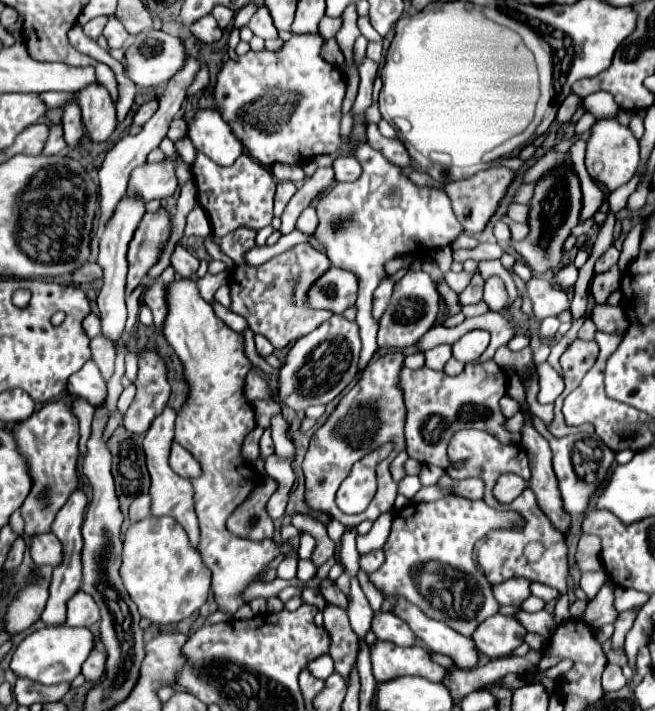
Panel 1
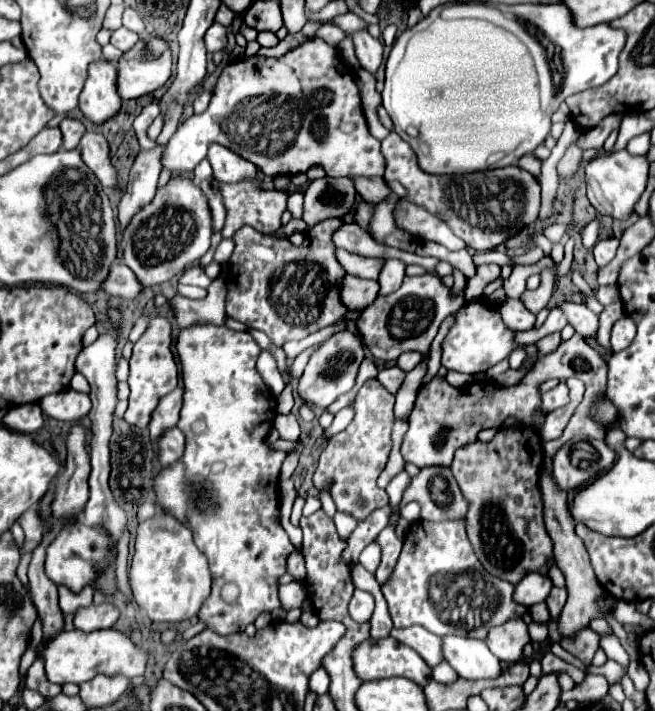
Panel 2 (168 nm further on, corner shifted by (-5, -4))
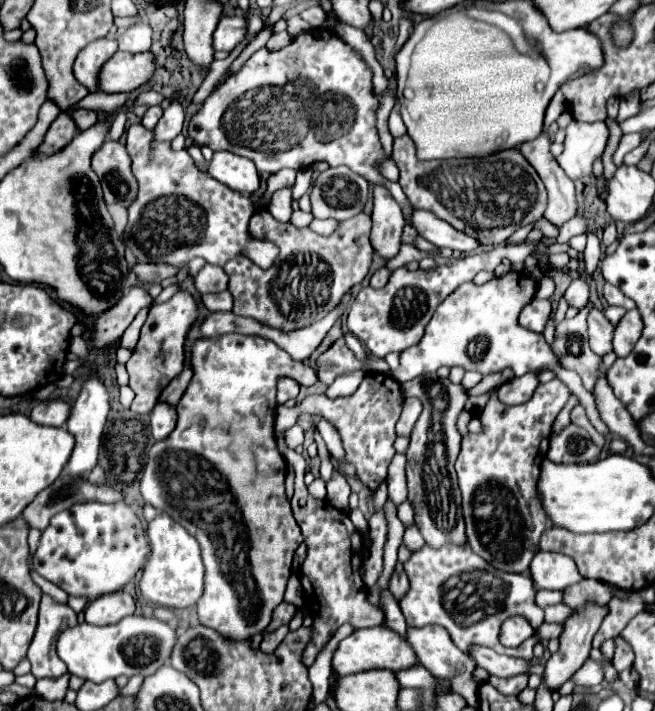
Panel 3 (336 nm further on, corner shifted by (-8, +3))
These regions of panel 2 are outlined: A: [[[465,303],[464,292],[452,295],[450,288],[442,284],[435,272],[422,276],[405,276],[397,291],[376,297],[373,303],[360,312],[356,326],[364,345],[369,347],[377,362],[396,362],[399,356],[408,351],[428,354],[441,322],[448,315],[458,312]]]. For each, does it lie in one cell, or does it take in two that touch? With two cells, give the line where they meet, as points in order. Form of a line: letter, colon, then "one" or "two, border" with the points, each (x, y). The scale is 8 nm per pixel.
A: one

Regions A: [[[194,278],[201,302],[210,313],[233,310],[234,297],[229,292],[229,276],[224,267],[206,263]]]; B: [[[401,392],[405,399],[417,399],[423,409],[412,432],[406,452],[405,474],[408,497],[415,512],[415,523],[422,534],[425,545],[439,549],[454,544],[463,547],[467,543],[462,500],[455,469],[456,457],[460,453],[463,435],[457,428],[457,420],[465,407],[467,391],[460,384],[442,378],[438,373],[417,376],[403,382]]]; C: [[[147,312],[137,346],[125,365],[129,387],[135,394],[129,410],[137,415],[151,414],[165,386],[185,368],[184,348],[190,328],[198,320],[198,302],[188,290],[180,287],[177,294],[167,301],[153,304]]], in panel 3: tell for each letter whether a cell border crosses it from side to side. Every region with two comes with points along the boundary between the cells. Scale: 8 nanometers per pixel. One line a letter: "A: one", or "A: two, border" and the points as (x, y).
A: two, border (228, 289), (214, 293), (201, 295)
B: one
C: one

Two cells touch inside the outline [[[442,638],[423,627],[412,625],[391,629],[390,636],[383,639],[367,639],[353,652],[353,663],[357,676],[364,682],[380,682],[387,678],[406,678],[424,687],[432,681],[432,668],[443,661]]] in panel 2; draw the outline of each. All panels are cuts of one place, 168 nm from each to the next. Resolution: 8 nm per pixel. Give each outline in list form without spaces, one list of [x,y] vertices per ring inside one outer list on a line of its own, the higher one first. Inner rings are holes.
[[[412,625],[412,627],[394,628],[391,629],[390,636],[402,646],[410,647],[410,650],[421,655],[421,658],[425,659],[431,668],[444,660],[441,650],[442,638],[423,627]]]
[[[391,636],[383,639],[367,639],[356,647],[353,652],[353,663],[357,676],[364,682],[380,682],[387,678],[406,678],[424,687],[432,681],[432,668],[425,659],[417,652],[410,650],[410,647],[402,646],[400,642]]]

